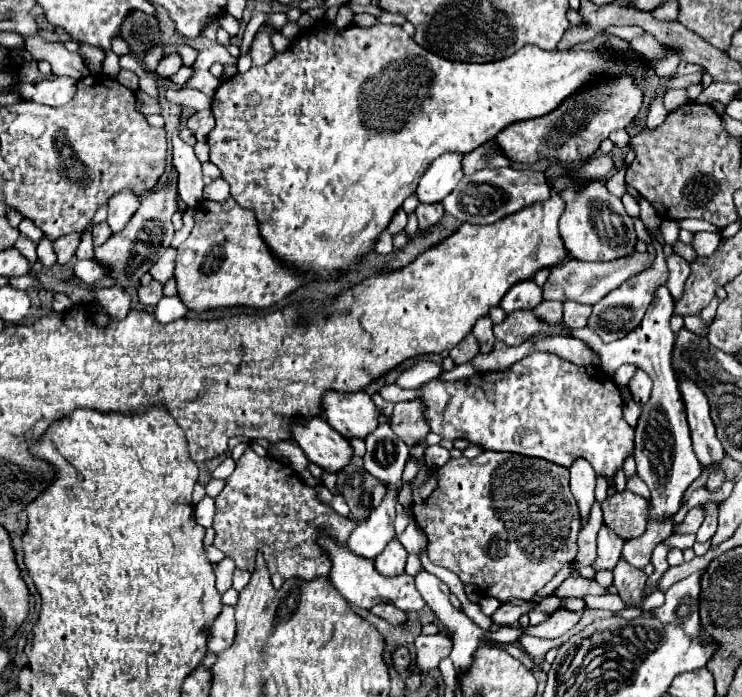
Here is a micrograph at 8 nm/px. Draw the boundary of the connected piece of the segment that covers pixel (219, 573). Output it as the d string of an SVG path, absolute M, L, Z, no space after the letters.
M223 558L217 566L215 566L215 576L217 576L217 590L223 594L225 590L231 588L231 578L233 578L233 570L235 564L231 558Z

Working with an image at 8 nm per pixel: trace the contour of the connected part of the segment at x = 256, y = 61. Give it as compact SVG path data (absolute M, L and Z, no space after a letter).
M263 28L251 46L251 58L253 58L253 66L263 66L267 64L271 58L275 56L275 50L271 46L271 30Z

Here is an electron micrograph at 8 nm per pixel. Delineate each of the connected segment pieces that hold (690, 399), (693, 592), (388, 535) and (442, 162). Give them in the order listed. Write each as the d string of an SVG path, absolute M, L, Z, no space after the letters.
M681 380L679 390L687 408L687 420L691 426L691 438L693 438L693 450L701 462L703 468L711 468L713 464L719 464L725 458L723 446L715 436L715 426L709 416L709 404L703 392L691 384L691 380Z
M707 568L675 582L665 592L665 604L653 610L653 616L663 620L665 624L683 624L687 632L695 632L699 628L699 592L701 592L701 576Z
M387 484L387 492L383 502L371 512L367 520L357 524L347 540L347 548L363 558L375 560L379 552L383 552L385 544L395 536L393 520L395 520L395 496L399 492L397 484Z
M443 154L429 166L417 186L417 198L421 204L441 202L455 188L455 184L459 184L463 178L461 158L463 156Z

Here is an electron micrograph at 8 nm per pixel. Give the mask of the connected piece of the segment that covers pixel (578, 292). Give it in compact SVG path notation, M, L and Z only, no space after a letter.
M635 252L629 258L623 260L613 260L613 262L579 262L579 260L567 260L567 264L555 266L551 270L551 276L547 284L543 286L543 296L545 300L559 300L559 302L581 302L581 304L597 304L603 296L607 296L611 290L619 288L625 280L631 276L637 276L645 268L653 264L653 256L649 252L639 254Z

